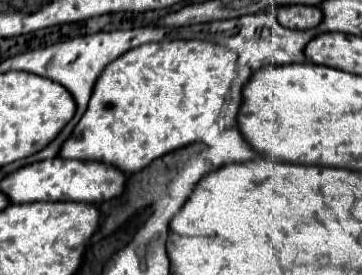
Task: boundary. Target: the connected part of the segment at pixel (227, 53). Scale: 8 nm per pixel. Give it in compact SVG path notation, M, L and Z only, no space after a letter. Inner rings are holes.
M176 39L144 43L142 47L130 49L102 71L100 79L94 85L88 109L70 139L62 145L60 157L102 161L118 167L124 173L136 173L170 151L176 151L190 143L203 143L202 137L212 125L218 125L228 119L228 113L224 113L224 105L231 92L230 86L236 79L236 71L236 53L212 41Z

